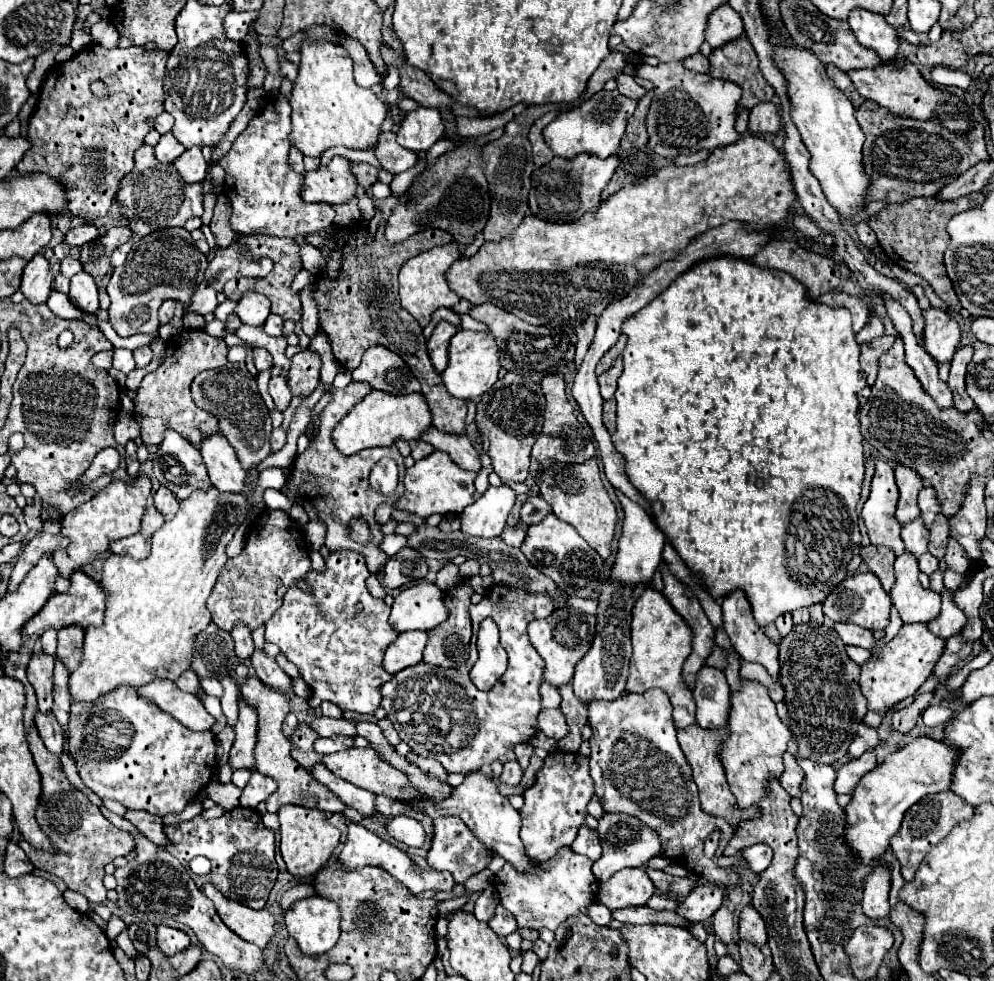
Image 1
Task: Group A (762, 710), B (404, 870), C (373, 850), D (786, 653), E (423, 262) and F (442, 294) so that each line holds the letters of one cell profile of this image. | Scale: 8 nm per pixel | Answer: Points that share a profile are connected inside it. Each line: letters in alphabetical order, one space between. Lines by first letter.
A
B C
D
E F

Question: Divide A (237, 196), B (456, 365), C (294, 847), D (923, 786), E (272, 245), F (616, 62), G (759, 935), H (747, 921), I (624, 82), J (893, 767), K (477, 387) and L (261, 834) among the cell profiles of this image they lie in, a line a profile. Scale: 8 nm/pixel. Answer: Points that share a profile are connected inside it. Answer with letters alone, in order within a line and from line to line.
A
B K
C
D J
E
F
G H
I
L

